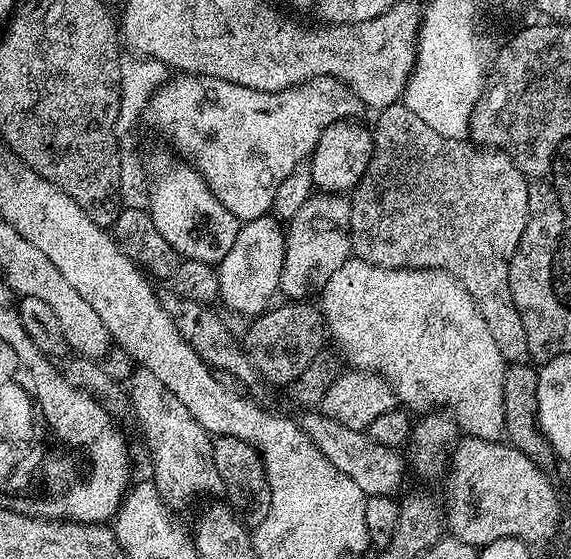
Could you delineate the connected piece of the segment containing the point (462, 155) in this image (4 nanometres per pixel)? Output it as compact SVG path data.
M404 102L380 109L376 116L377 125L372 125L371 128L373 134L371 162L363 178L348 197L351 210L349 237L353 247L352 255L356 259L380 268L438 268L439 271L455 277L467 290L470 298L477 303L479 314L483 314L483 322L487 322L487 330L491 330L491 338L495 338L495 346L499 346L499 354L503 354L506 365L526 363L529 360L527 334L523 330L523 318L519 318L519 310L513 301L509 281L509 263L517 253L517 247L523 238L523 230L529 221L529 183L526 182L525 176L518 170L514 160L503 151L482 150L468 139L443 138L443 134L431 130L431 126L427 126L427 122L423 122L423 118L419 118L419 114L414 114Z

